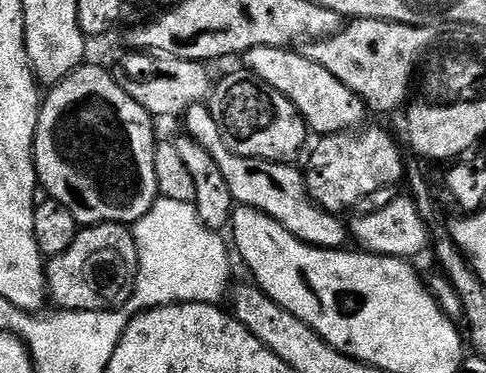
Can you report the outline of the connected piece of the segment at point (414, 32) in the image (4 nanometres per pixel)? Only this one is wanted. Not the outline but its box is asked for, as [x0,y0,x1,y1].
[305,18,436,114]

